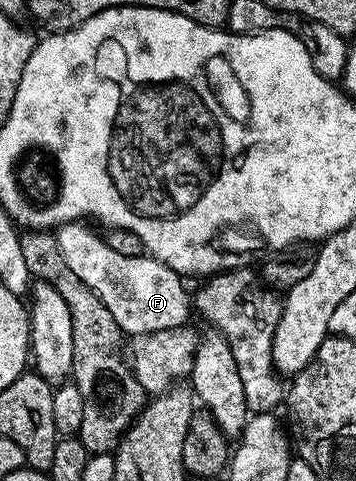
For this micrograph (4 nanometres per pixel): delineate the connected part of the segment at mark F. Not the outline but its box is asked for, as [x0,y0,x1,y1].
[56,222,192,337]

